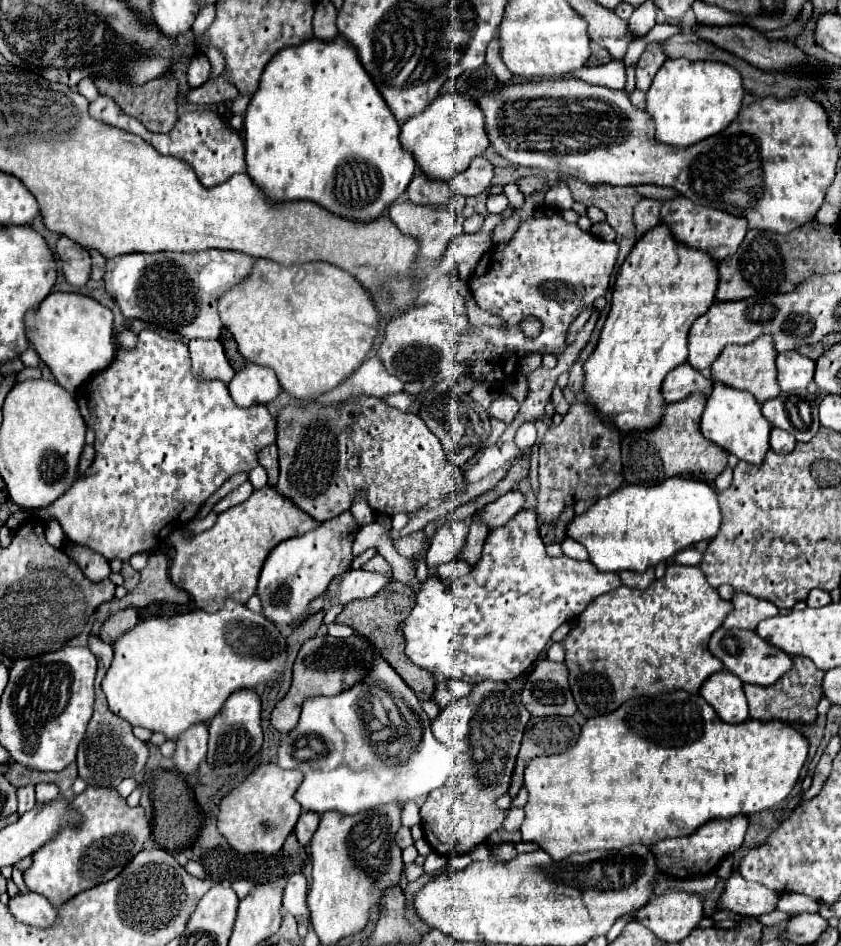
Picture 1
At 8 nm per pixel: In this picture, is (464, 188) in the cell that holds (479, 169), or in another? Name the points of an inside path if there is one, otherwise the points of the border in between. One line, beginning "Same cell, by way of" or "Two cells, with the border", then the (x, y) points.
Same cell, by way of (473, 182)

